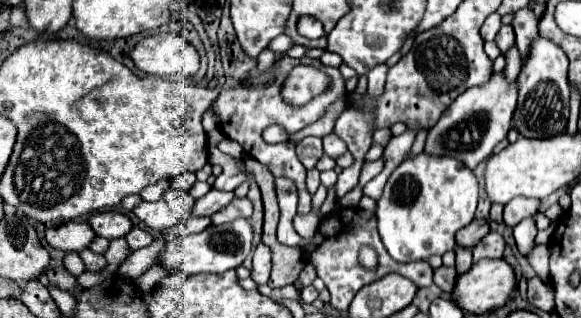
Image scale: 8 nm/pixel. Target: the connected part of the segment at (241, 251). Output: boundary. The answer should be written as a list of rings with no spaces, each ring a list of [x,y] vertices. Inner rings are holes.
[[[236,218],[236,222],[214,226],[210,224],[204,232],[190,234],[186,238],[168,240],[166,250],[162,254],[162,264],[166,268],[172,268],[176,272],[188,272],[188,274],[200,274],[200,272],[212,272],[220,274],[232,268],[238,268],[244,258],[250,254],[252,248],[252,226],[246,218]]]

